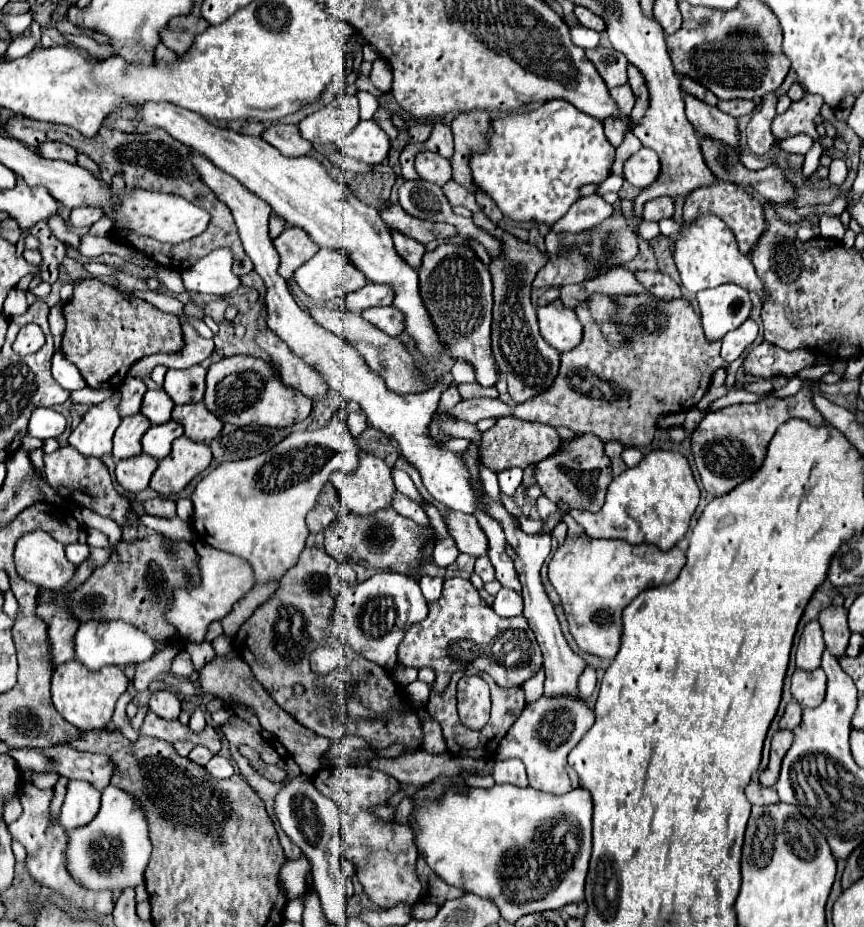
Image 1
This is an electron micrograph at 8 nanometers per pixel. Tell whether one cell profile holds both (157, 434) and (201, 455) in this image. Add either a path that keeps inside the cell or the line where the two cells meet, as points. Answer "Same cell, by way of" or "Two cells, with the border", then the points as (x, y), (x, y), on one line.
Two cells, with the border (159, 462), (162, 459), (164, 459), (166, 455), (170, 454), (172, 443), (176, 439), (179, 439), (182, 435), (184, 435)

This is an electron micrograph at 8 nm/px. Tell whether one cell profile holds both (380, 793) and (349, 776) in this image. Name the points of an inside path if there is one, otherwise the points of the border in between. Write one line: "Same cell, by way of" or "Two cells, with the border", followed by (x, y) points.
Same cell, by way of (365, 787)

